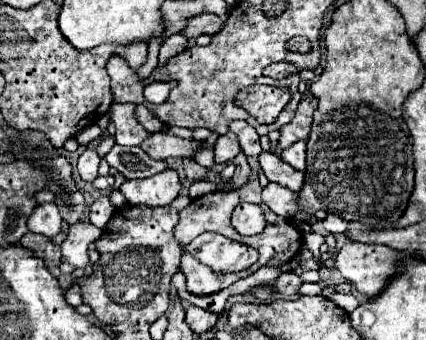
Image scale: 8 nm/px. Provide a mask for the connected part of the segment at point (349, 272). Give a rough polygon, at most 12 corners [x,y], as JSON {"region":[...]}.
{"region":[[347,240],[335,268],[365,296],[395,272],[397,250]]}

